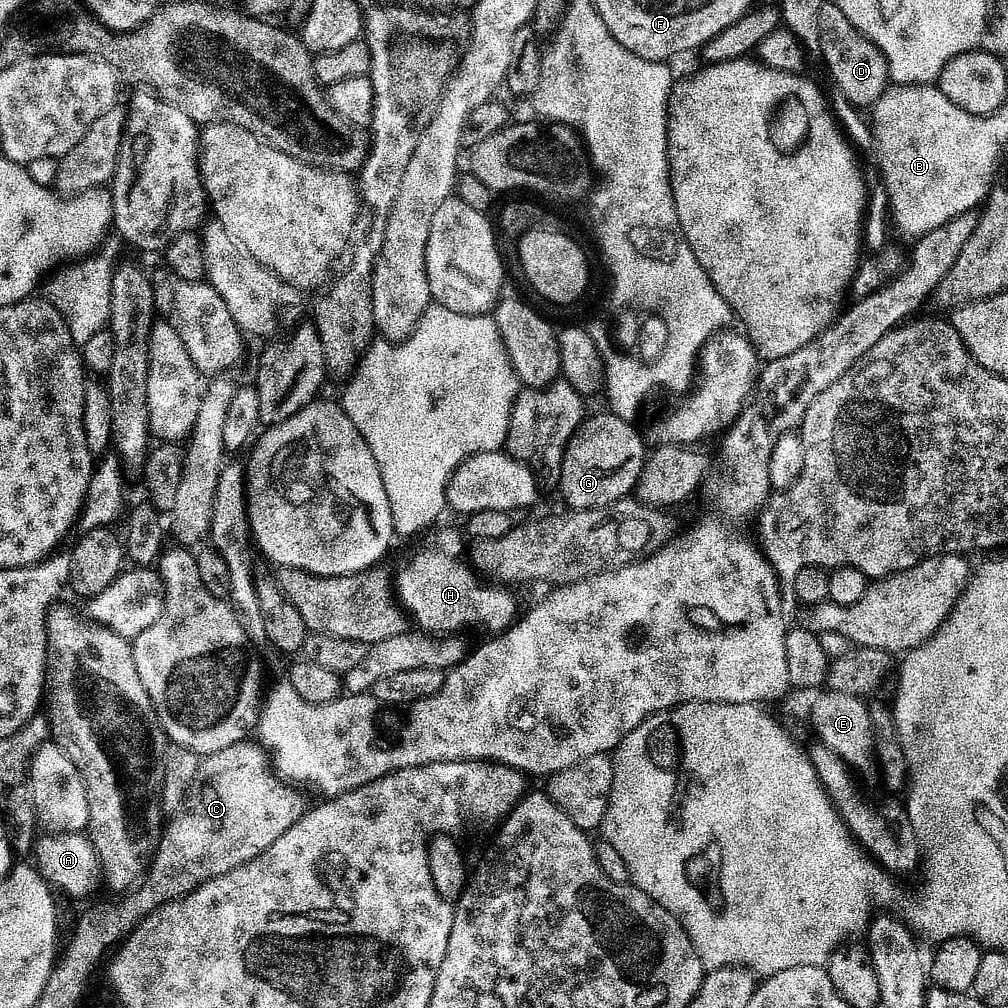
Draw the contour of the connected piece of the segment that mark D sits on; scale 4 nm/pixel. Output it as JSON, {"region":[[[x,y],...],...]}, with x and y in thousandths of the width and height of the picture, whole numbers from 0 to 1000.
{"region":[[[827,2],[815,6],[814,48],[817,63],[833,86],[832,94],[854,109],[861,109],[873,99],[883,86],[885,74],[881,68],[881,59],[875,55],[872,46],[861,40],[844,25],[841,18],[833,15],[833,8]]]}

